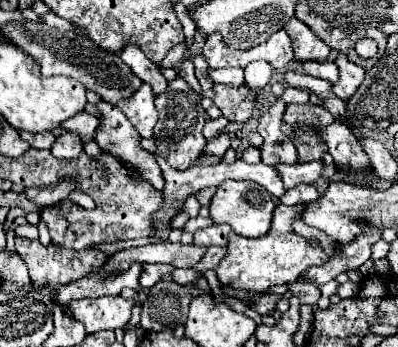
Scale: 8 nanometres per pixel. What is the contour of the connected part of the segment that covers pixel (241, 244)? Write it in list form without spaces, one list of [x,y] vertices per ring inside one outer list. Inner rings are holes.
[[[306,204],[276,206],[274,216],[272,216],[272,226],[270,226],[268,234],[262,238],[250,240],[250,238],[238,236],[238,234],[230,234],[228,246],[226,246],[228,252],[214,270],[220,286],[228,286],[234,290],[246,290],[246,292],[266,292],[268,288],[272,288],[276,284],[296,282],[310,266],[320,266],[324,262],[328,262],[326,252],[318,244],[316,246],[308,244],[306,238],[298,236],[292,230],[292,222],[300,220],[302,208],[306,208]]]

